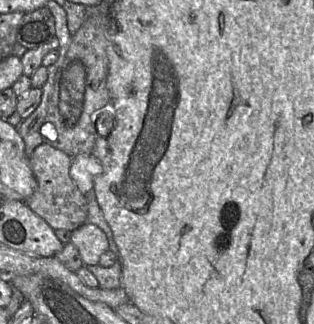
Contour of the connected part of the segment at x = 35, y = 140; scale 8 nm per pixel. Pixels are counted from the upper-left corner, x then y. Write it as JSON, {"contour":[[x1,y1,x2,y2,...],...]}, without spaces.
{"contour":[[56,61,47,67,48,78,42,87,42,98,36,110,26,119,22,120,17,131,24,141,25,155,30,159,35,149,45,143,41,134,41,128,46,123,46,115,49,107,49,101,53,93,53,85,57,71,63,62]]}

